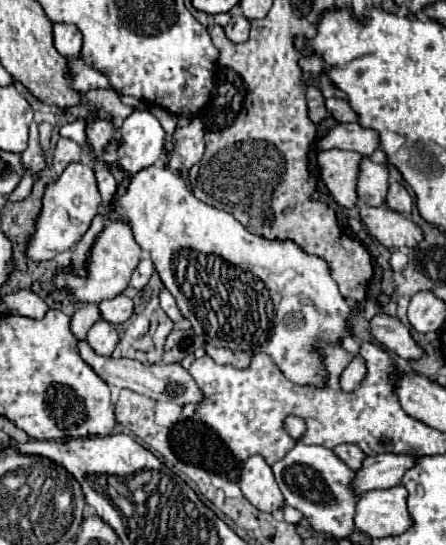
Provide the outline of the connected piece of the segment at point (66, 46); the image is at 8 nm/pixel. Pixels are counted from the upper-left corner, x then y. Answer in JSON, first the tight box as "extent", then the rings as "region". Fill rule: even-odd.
{"extent":[54,23,82,57],"region":[[[54,23],[54,45],[64,57],[80,57],[82,49],[82,33],[76,25]]]}

